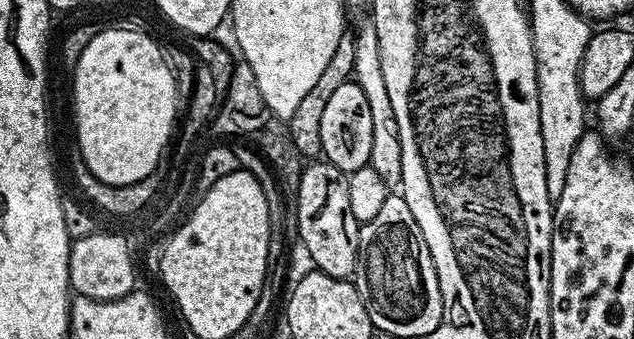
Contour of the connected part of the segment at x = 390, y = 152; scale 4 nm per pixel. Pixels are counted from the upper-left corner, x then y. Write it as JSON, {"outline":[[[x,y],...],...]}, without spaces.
{"outline":[[[372,21],[365,23],[355,33],[355,68],[353,73],[359,88],[367,96],[367,104],[371,104],[372,148],[370,166],[382,177],[383,182],[390,188],[398,187],[402,178],[402,145],[397,139],[397,125],[393,119],[393,110],[389,106],[387,83],[383,81],[383,60],[379,60],[379,40]]]}

